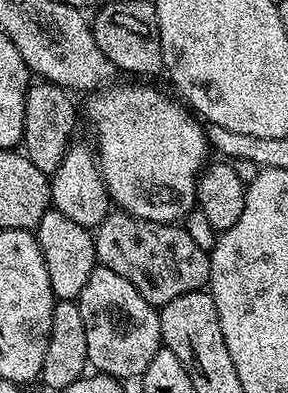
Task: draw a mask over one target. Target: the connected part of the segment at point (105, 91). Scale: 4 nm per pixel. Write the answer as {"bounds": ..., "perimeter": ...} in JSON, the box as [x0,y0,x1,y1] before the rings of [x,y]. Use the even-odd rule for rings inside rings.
{"bounds":[87,83,209,222],"perimeter":[[[111,83],[94,90],[87,101],[87,121],[95,132],[93,145],[97,150],[103,182],[107,185],[107,196],[122,212],[134,217],[146,221],[182,222],[196,204],[195,182],[209,161],[207,130],[201,124],[200,118],[191,112],[186,104],[167,99],[162,91],[154,89],[151,83],[115,84]],[[166,157],[168,157],[167,169],[163,166]],[[167,193],[175,197],[175,201],[167,201]]]}

